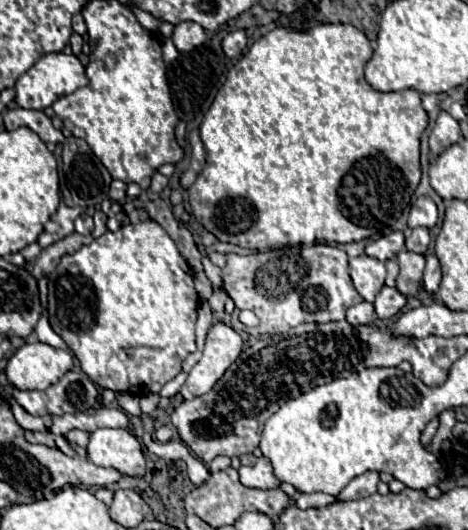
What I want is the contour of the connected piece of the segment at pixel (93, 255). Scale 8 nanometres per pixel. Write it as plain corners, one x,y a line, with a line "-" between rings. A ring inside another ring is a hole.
145,221
139,223
137,229
131,231
131,227
123,233
105,233
99,239
93,239
89,245
83,245
79,251
63,255
59,265
55,267
55,271
49,275
49,323
53,327
53,331
57,335
63,337
63,341
71,347
71,351
75,353
75,357
79,359
81,369
89,375
89,379
103,387
103,389
111,389
111,391
125,391
125,393
133,393
133,395
147,395
147,393
159,393
161,387
171,381
173,377
177,377
181,373
181,363
185,361
185,357
189,353
193,353
195,347
195,321
197,321
197,305
199,305
199,295
193,287
193,271
187,265
187,261
179,255
175,243
171,241
171,237
167,237
165,229
161,225
155,225
155,221

